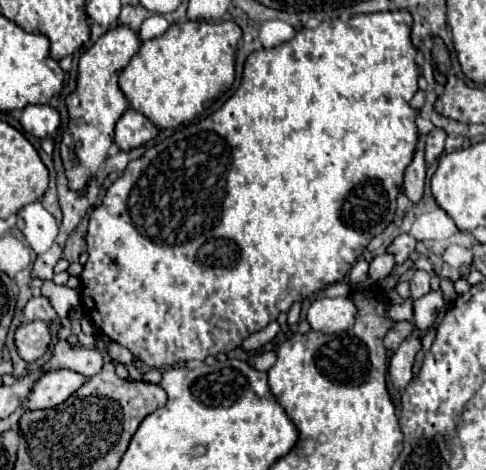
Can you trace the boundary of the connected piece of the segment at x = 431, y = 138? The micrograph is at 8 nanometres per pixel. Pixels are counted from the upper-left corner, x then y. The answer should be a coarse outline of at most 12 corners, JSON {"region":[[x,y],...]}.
{"region":[[445,130],[427,134],[425,160],[433,162],[443,154]]}

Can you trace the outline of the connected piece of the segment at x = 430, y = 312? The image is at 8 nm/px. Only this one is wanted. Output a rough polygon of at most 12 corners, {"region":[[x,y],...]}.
{"region":[[441,290],[413,302],[413,322],[421,332],[437,322],[443,308]]}

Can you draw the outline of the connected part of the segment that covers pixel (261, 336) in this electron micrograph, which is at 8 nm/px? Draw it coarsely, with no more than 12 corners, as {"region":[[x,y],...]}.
{"region":[[269,322],[263,330],[251,334],[243,342],[243,350],[263,348],[279,332],[277,322]]}

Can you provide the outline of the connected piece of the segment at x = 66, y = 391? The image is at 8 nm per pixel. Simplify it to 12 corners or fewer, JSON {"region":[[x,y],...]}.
{"region":[[73,370],[45,374],[25,402],[27,410],[65,402],[87,378]]}

